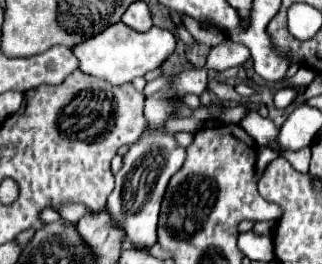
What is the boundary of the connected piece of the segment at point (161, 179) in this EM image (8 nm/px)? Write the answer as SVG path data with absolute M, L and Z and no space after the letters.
M174 88L160 90L152 96L146 96L144 118L146 118L148 130L124 154L122 168L114 176L116 186L108 196L108 210L112 218L126 230L126 238L142 248L156 244L156 224L158 224L160 204L162 204L166 186L170 178L182 168L182 162L186 160L186 150L178 146L174 134L162 130L164 122L176 116L180 100L182 100L182 94L178 94Z

